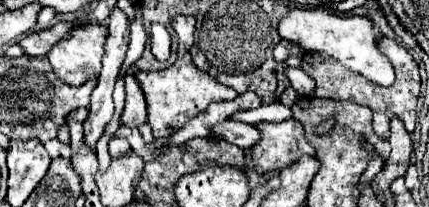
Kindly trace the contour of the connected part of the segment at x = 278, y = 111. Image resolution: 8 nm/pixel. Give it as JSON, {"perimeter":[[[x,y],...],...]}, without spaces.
{"perimeter":[[[278,101],[267,105],[263,104],[256,109],[238,111],[228,119],[254,124],[260,121],[280,122],[289,118],[292,118],[291,108]]]}

